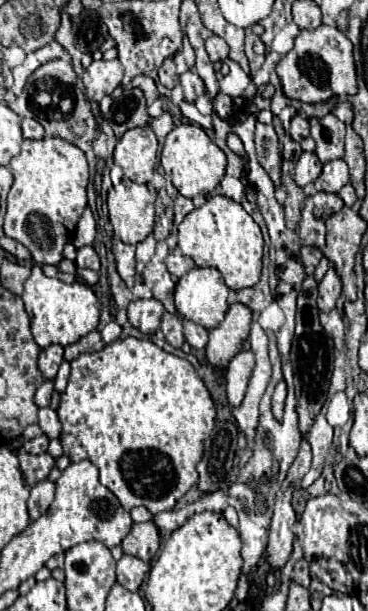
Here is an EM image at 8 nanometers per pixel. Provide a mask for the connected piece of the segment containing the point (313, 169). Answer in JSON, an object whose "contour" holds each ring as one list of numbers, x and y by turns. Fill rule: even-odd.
{"contour":[[303,153,299,157,299,161,295,163,295,177,293,179,299,187,305,187,321,175,321,169,323,169,323,163,317,159,315,153]]}

